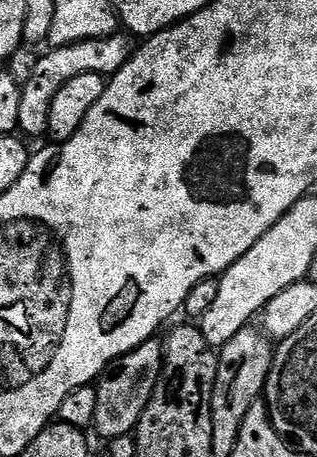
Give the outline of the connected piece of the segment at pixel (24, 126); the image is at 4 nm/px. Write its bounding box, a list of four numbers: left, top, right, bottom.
[18,32,134,138]

